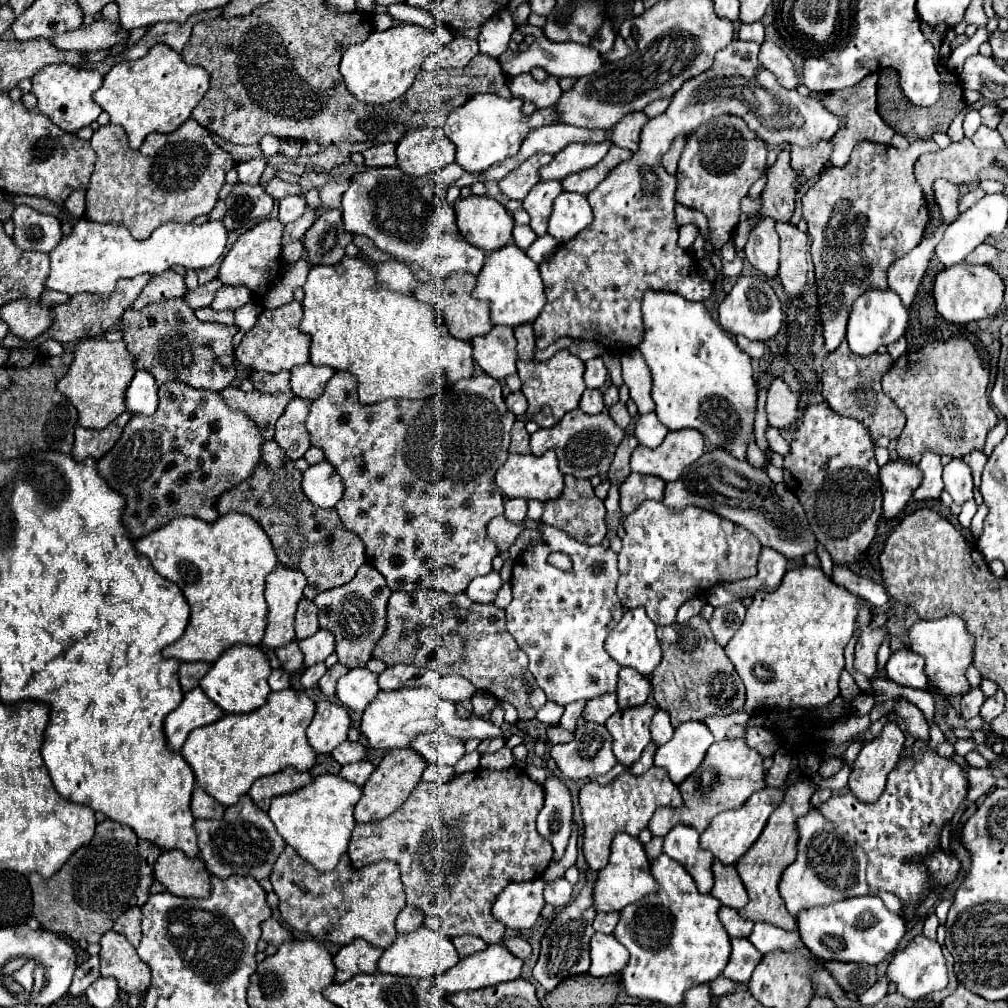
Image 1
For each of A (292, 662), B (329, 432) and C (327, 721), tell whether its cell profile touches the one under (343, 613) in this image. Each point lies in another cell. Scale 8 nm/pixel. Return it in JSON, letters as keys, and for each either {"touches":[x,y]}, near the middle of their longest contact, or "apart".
{"A":"apart","B":{"touches":[379,574]},"C":"apart"}

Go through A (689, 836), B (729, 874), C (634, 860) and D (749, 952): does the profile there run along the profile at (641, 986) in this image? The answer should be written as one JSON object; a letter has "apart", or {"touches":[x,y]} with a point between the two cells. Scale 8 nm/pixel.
{"A":{"touches":[686,871]},"B":{"touches":[716,898]},"C":{"touches":[646,894]},"D":{"touches":[728,956]}}

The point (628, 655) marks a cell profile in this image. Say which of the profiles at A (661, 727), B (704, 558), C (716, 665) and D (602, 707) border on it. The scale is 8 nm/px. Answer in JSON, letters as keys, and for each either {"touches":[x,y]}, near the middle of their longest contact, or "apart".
{"A":"apart","B":{"touches":[645,612]},"C":{"touches":[661,651]},"D":"apart"}

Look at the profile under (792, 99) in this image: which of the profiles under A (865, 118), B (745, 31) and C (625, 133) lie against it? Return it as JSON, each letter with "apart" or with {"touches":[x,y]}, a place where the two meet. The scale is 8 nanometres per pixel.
{"A":{"touches":[832,115]},"B":{"touches":[746,41]},"C":{"touches":[640,136]}}

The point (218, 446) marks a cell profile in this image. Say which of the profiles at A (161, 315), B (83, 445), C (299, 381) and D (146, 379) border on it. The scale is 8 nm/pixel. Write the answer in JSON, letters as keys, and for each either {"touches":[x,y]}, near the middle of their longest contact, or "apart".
{"A":{"touches":[189,385]},"B":{"touches":[116,440]},"C":"apart","D":{"touches":[156,408]}}

